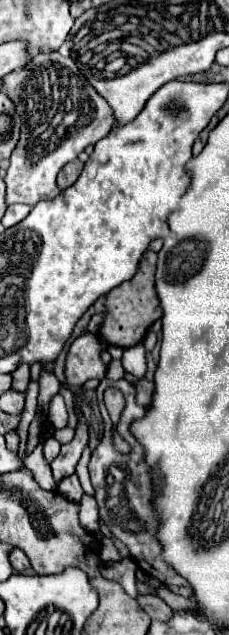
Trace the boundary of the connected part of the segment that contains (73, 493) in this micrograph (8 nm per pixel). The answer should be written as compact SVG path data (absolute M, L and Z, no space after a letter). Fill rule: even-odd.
M69 475L65 477L61 483L59 483L59 489L57 489L63 497L71 499L71 501L81 501L83 497L83 489L81 489L81 483L79 483L79 477L77 475Z

